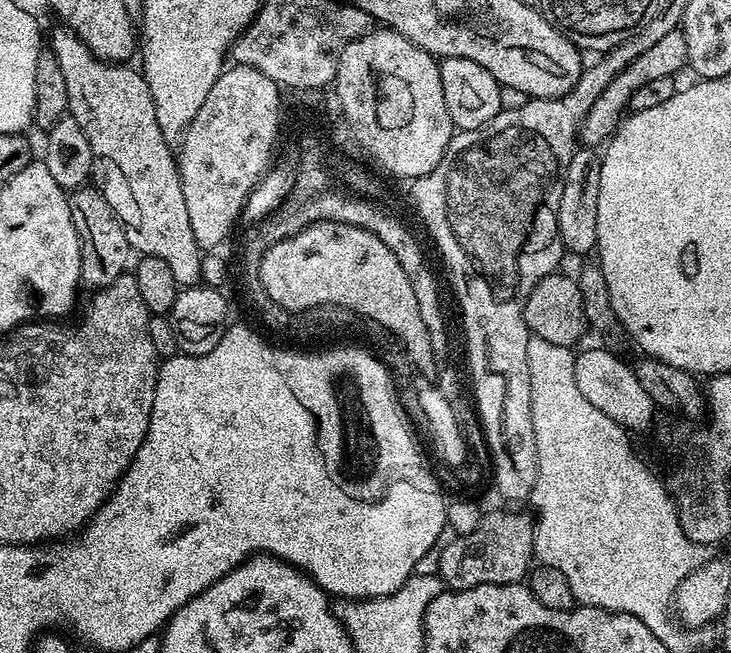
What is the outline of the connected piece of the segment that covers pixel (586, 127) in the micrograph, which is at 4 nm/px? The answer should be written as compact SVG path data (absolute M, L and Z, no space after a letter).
M679 30L666 34L659 42L654 42L654 46L650 46L650 50L642 50L642 54L638 54L638 58L634 58L634 62L630 62L630 66L626 66L626 70L619 72L608 83L606 90L602 90L602 94L598 94L598 100L594 102L594 106L590 106L584 123L580 125L579 139L588 146L603 145L619 128L621 120L624 119L626 111L629 109L634 90L646 86L646 82L654 82L654 78L675 77L676 72L685 71L687 63L686 38L684 33Z

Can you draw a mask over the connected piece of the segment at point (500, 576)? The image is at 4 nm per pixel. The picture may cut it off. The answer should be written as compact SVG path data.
M492 512L489 514L481 515L480 518L480 525L473 530L472 533L470 533L469 536L456 536L452 538L452 542L448 545L445 543L441 547L441 554L440 554L440 560L438 562L438 574L445 583L445 585L451 590L456 591L458 589L462 590L470 590L474 586L482 586L483 584L519 584L521 581L527 577L530 569L533 567L534 564L534 534L536 533L536 526L533 520L533 517L531 515L528 516L524 512Z

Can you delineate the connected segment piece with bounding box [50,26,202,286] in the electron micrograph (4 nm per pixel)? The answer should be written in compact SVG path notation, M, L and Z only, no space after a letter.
M56 26L53 30L50 50L54 58L58 58L58 66L62 66L66 81L67 115L72 116L78 126L82 126L90 142L98 172L104 175L104 197L124 225L129 249L136 251L137 248L137 253L145 256L160 256L162 262L170 266L177 285L199 285L202 250L194 238L194 230L190 230L190 214L186 210L186 198L182 195L180 170L173 145L168 144L166 138L162 138L162 130L158 130L158 114L150 86L144 81L143 75L137 69L135 72L128 68L132 66L127 63L109 64L106 60L98 59L76 37L76 33L63 26Z

